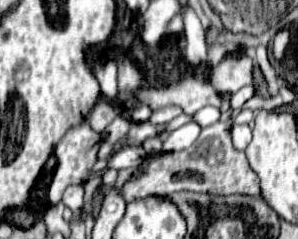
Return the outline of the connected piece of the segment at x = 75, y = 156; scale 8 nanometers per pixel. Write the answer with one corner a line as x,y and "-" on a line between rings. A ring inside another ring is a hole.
87,122
73,126
55,146
57,168
53,172
53,182
49,186
49,202
61,202
61,196
71,184
85,184
93,178
93,160
97,158
101,146
101,136
95,134

